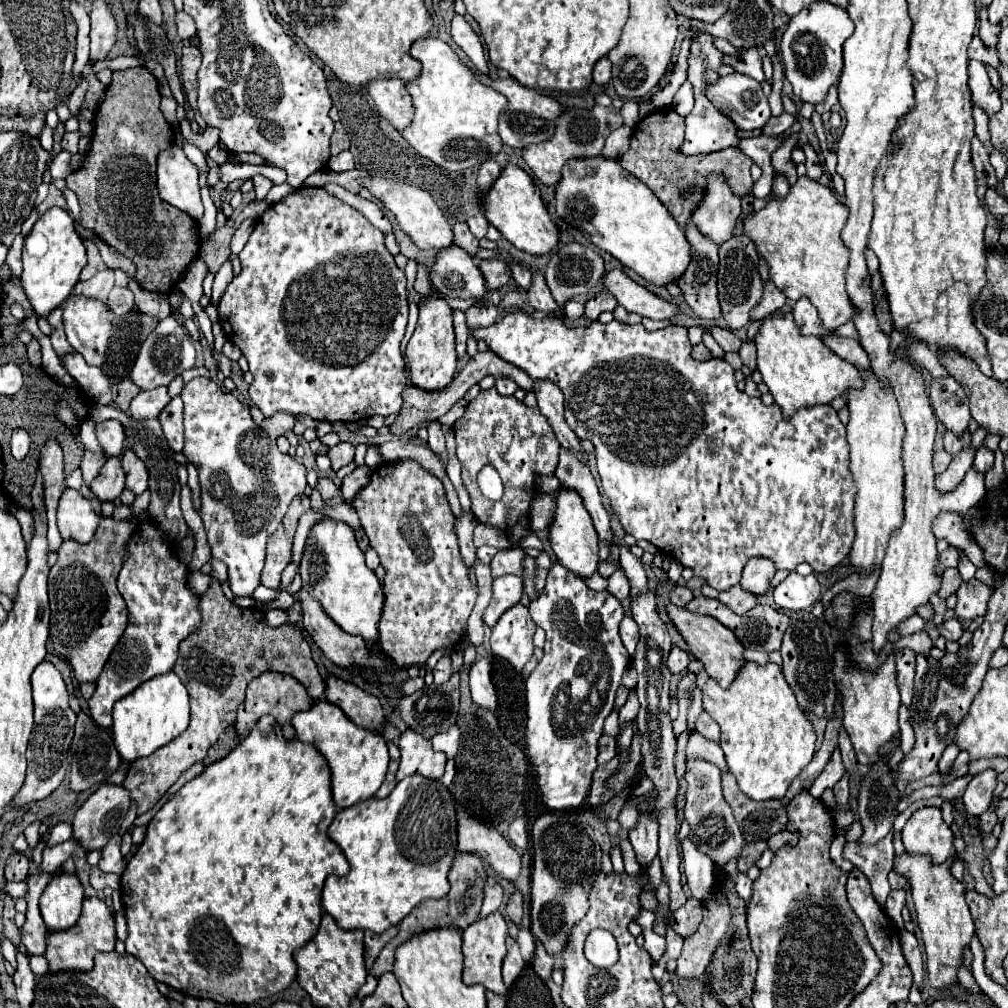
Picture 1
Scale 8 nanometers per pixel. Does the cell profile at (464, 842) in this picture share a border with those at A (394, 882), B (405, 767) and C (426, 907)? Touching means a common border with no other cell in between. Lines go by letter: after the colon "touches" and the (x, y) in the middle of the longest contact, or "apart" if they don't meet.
A: touches (457, 832)
B: apart
C: touches (478, 856)

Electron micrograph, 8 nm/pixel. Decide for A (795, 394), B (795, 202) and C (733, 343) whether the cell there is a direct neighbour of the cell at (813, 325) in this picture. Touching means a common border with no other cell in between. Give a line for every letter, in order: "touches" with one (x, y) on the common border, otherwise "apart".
A: touches (799, 328)
B: touches (816, 308)
C: apart

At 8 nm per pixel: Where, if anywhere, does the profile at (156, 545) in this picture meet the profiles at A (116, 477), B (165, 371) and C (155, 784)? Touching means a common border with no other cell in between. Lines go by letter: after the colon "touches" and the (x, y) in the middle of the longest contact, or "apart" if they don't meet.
A: apart
B: apart
C: touches (190, 633)

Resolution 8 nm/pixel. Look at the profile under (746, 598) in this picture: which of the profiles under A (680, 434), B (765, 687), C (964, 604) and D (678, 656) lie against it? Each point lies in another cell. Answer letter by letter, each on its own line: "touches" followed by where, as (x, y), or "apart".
A: touches (730, 587)
B: apart
C: apart
D: apart

